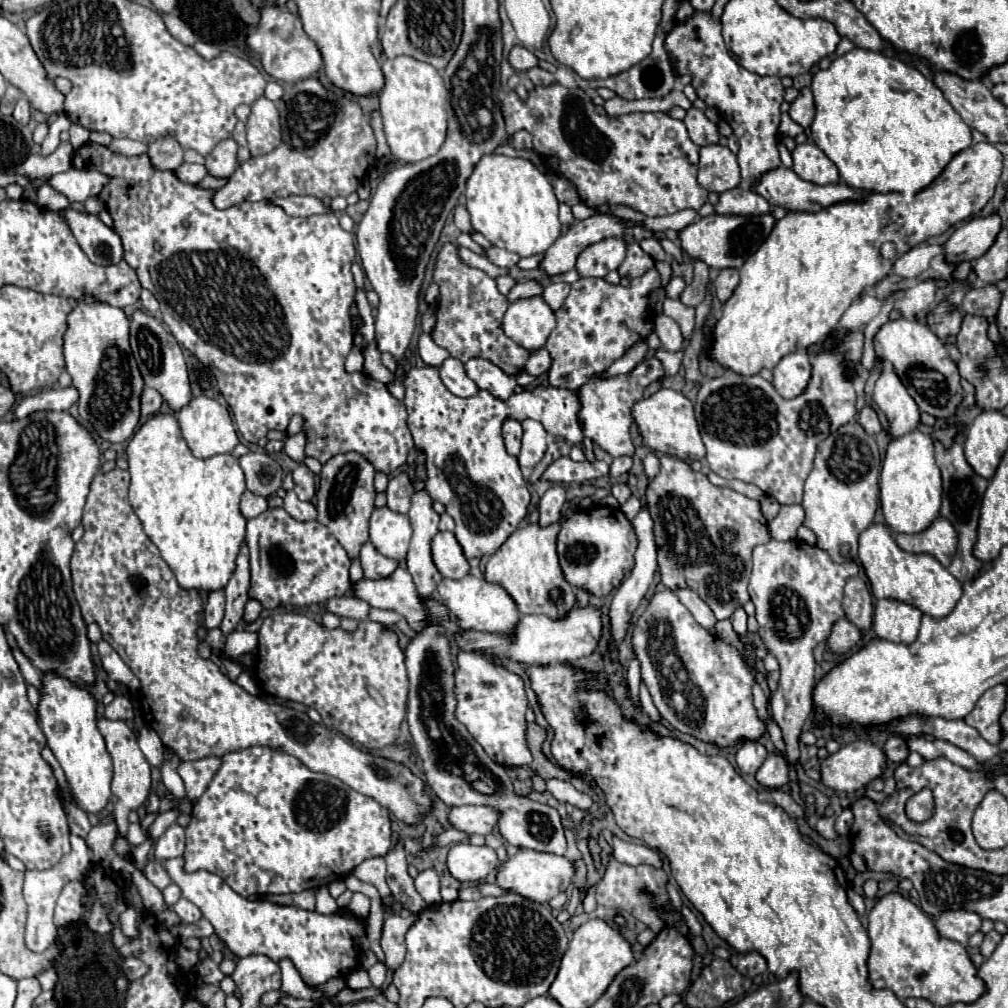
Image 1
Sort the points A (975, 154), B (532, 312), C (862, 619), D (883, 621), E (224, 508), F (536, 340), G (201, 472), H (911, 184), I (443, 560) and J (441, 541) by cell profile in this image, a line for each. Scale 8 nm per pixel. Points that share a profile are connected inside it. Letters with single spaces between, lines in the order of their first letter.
A
B F
C
D
E G
H
I J

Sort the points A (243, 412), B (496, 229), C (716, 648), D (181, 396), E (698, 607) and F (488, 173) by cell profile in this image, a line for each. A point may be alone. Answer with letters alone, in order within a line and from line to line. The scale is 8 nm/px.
A
B F
C
D
E

